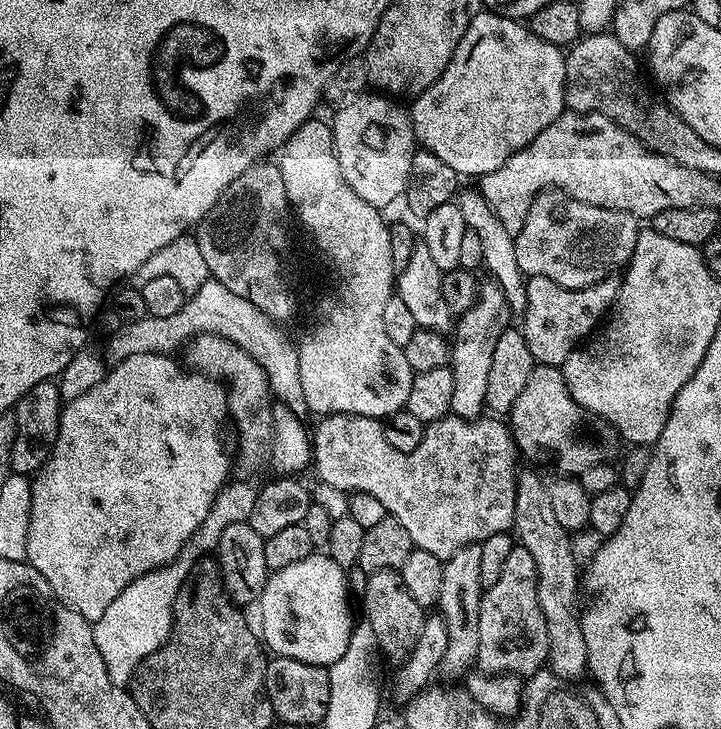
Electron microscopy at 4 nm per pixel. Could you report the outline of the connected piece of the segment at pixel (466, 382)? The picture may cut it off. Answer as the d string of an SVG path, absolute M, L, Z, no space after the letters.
M481 283L480 296L474 302L474 306L470 306L470 310L458 317L450 336L450 367L454 374L454 395L450 398L451 415L460 416L464 420L481 419L485 411L486 385L490 375L490 361L494 358L494 345L509 328L508 319L508 303L502 290L497 284Z

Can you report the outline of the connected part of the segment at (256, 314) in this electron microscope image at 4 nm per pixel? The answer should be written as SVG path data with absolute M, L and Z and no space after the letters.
M209 278L185 299L182 310L177 310L170 318L162 318L158 330L154 330L154 354L175 353L175 348L183 349L192 337L206 332L233 340L242 350L246 350L246 354L250 354L250 358L254 358L254 362L258 362L258 366L262 366L273 397L279 403L288 405L291 412L300 414L306 408L302 374L298 374L300 354L297 345L291 344L280 328L283 327L258 310L252 302L232 290L226 290L222 282Z

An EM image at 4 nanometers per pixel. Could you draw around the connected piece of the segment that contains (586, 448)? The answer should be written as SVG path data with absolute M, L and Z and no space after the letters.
M537 364L532 369L526 387L522 394L518 394L518 402L514 402L510 413L510 427L523 459L525 456L536 464L553 464L557 473L575 477L592 466L615 461L622 448L615 428L610 427L598 414L574 402L564 381L563 371L545 364Z

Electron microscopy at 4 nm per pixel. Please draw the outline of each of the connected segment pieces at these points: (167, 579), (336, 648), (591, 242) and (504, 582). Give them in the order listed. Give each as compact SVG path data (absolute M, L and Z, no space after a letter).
M235 480L225 484L224 489L214 498L210 514L206 514L202 526L194 530L175 560L142 574L142 578L134 578L134 582L130 582L130 586L126 586L126 590L122 590L122 594L118 594L118 598L106 606L106 614L94 621L94 642L114 683L131 685L136 667L167 642L168 635L172 633L172 607L190 570L218 546L226 526L234 526L234 522L247 522L250 518L250 510L254 510L256 501L257 485L252 485L248 480Z
M313 554L302 558L302 562L293 562L291 566L286 566L286 570L278 570L271 573L264 587L264 593L261 594L258 601L258 609L260 608L260 628L258 624L258 632L262 637L263 643L266 645L269 653L276 656L285 656L286 658L298 658L298 662L310 662L321 666L329 666L338 662L342 654L346 651L346 646L350 643L350 636L354 625L354 617L352 618L352 608L348 605L350 593L348 589L348 577L345 569L338 566L338 562L334 562L326 554Z
M539 192L526 210L526 222L514 237L518 266L525 277L541 276L563 288L585 288L619 273L634 254L642 227L637 217L622 210L590 206L564 192Z
M514 546L506 558L506 563L502 566L502 575L498 578L498 582L484 589L478 614L478 654L475 667L481 672L493 674L508 672L511 676L527 678L539 672L547 662L546 618L542 618L542 606L538 606L538 568L534 566L534 557L531 556L530 550Z

